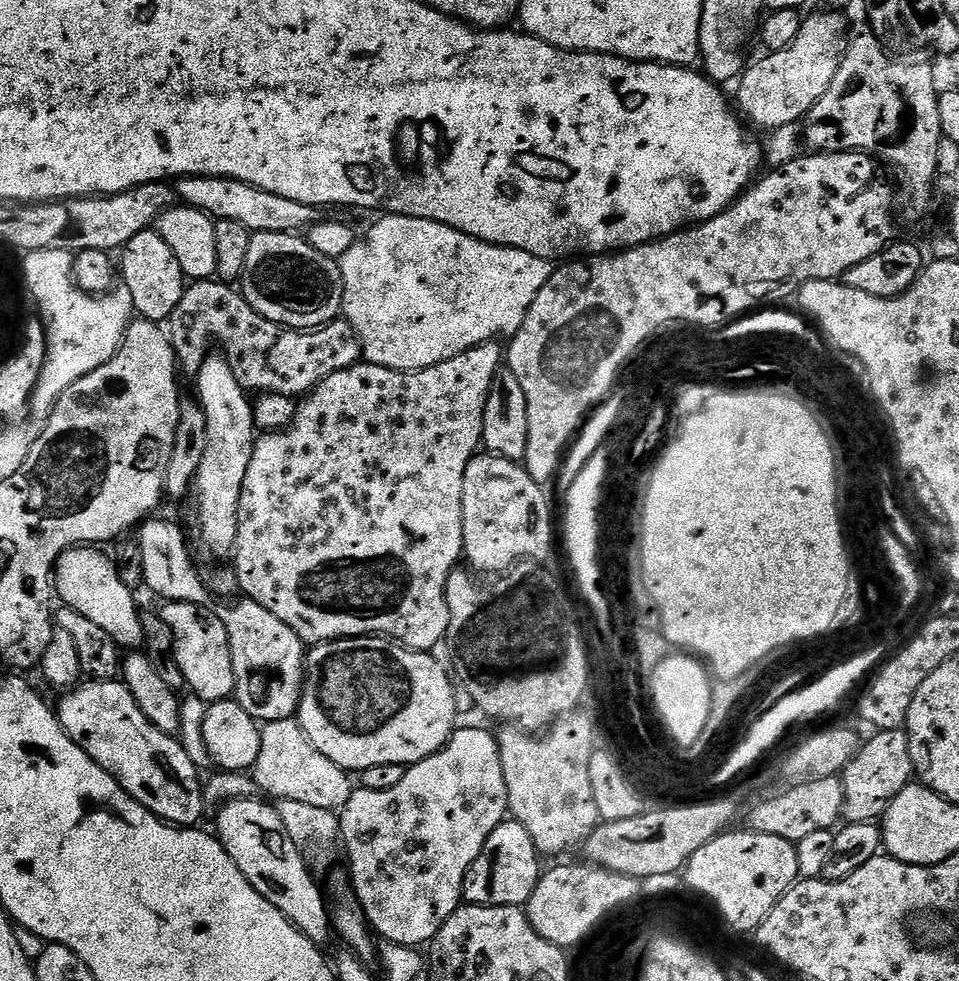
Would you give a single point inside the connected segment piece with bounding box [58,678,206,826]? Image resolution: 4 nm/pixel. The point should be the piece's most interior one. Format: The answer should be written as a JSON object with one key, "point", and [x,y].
{"point":[102,716]}

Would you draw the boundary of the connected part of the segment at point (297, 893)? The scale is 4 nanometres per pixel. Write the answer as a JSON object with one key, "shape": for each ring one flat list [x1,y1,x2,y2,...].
{"shape":[[260,798,230,800,216,813,215,835,222,842,226,854,234,858,234,866,246,874,250,886,266,898,291,922,307,940,324,946,334,929,330,919,330,908,324,904,324,896,316,885,313,869,308,867,304,856,294,846,294,838,286,831,279,807,263,804]]}

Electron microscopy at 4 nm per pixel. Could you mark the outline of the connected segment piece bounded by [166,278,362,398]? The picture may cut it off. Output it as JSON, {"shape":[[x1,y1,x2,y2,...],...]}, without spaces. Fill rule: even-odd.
{"shape":[[219,279,189,283,166,328,172,349,176,351,179,371,195,377,212,344,217,340,219,351,227,356,234,376,252,394,273,392,293,398,303,398,313,392,330,374,361,363,360,339,347,320,337,318,322,328,301,330,285,328,270,318,262,318,250,302,231,283]]}

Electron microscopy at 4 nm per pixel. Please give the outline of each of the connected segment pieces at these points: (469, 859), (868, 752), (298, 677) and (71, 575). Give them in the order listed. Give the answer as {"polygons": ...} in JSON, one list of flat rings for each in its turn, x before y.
{"polygons":[[[457,727,452,737,445,742,439,752,430,754,426,759,419,760,417,764,405,767,402,782,398,786,390,786,390,790,366,790,357,787,351,794,344,808,338,812,340,818,340,839,342,848,348,851,348,868,352,871,350,875,350,886,360,900,364,910,364,916,372,926,381,941,390,944,401,944,407,948,419,949,427,946,442,930,442,926,461,907,464,895,464,876,470,870,470,866,482,854,482,846,486,846,486,838,494,834,494,830,509,815,508,791,506,790,506,778,502,774,502,758,500,757,500,746,495,735,492,736,484,728]],[[903,727,877,731,863,741,856,756,844,767,844,815,849,824,854,822,876,822,883,817,890,802,908,784,913,783,912,759,908,734]],[[236,598,231,602,220,602,214,611,220,621,226,626,226,634,230,638,230,650,234,658,234,699,257,722,264,724,293,718,300,711,300,696,304,693,304,678,306,675,306,645,303,640,286,626,286,622,274,618,266,606,258,606,258,602,247,598]],[[77,546,68,549,60,556,54,569,54,592,57,597,64,599,63,603,67,607,78,610,78,614,86,614,90,622,95,622,97,626,102,626,110,638,114,638,116,643,124,650,136,650,144,644,144,631,142,630,142,608,136,605,136,596,128,589,126,581,120,577,118,569,112,565,112,560,108,556,103,556,101,549,96,546]]]}

